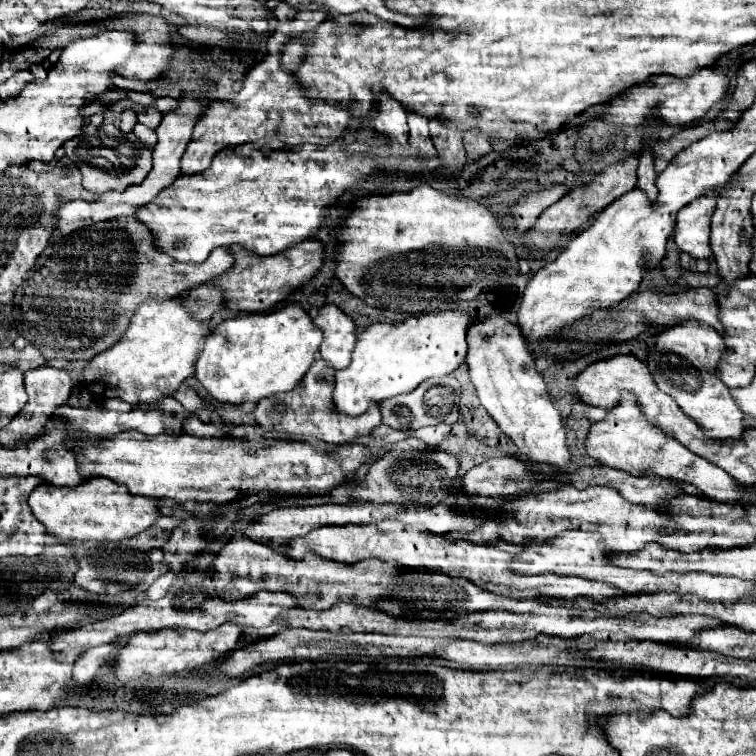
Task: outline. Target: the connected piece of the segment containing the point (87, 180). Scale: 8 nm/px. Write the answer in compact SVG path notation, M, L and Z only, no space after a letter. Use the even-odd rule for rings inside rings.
M81 165L81 171L83 171L83 185L85 189L89 191L95 191L95 193L103 193L103 191L123 191L125 183L123 177L125 175L113 175L111 171L105 171L105 169L99 169L99 167L93 167L93 165Z

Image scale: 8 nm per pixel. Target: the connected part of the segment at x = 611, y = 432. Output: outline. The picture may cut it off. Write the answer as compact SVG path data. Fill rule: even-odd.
M621 393L619 403L607 411L605 419L591 423L591 429L585 437L585 451L591 459L595 459L601 465L611 465L633 475L655 475L661 479L691 483L701 491L703 497L711 501L735 501L741 495L741 491L747 491L747 487L741 487L723 469L711 465L703 457L683 447L677 439L651 425L643 417L643 413L639 413L639 407L635 405L635 397L631 397L631 393Z

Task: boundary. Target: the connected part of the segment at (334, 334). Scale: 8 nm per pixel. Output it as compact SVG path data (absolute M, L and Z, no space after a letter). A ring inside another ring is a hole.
M325 305L313 319L325 333L321 343L321 357L333 369L345 369L351 363L351 349L357 341L357 327L349 315L335 305Z

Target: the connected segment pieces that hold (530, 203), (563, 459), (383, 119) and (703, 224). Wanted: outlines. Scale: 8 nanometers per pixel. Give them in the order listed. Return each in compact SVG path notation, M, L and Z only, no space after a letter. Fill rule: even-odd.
M559 183L559 185L551 185L547 189L539 189L523 199L519 199L515 205L511 205L511 217L515 219L515 229L519 233L531 229L537 221L537 217L555 201L559 201L565 193L569 191L567 185Z
M493 315L471 325L467 331L467 367L481 405L497 421L501 431L517 445L527 461L551 465L557 473L569 465L565 427L543 377L535 371L535 361L527 353L521 329L507 319Z
M383 93L375 111L377 113L371 115L373 127L381 135L389 137L391 141L405 145L409 139L409 127L407 127L407 113L405 113L403 105L399 105L399 101L395 101L395 99L387 97L387 93Z
M697 197L677 215L675 243L695 259L713 259L709 245L709 219L715 211L715 197Z

